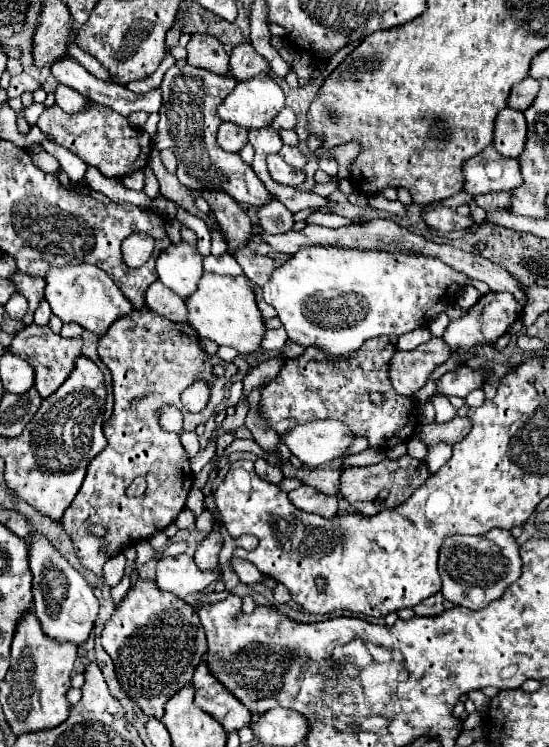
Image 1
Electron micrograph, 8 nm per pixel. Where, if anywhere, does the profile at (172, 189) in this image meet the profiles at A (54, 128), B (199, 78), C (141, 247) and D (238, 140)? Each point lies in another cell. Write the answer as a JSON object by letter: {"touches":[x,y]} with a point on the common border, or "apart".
{"A":{"touches":[149,156]},"B":{"touches":[182,183]},"C":"apart","D":"apart"}

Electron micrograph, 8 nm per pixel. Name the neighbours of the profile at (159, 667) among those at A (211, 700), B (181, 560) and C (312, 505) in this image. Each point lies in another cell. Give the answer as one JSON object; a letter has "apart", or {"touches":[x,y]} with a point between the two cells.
{"A":{"touches":[193,671]},"B":{"touches":[166,591]},"C":"apart"}

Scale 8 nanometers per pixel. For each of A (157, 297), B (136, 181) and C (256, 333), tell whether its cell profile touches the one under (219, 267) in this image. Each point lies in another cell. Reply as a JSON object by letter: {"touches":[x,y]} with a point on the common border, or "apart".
{"A":"apart","B":"apart","C":{"touches":[223,275]}}

